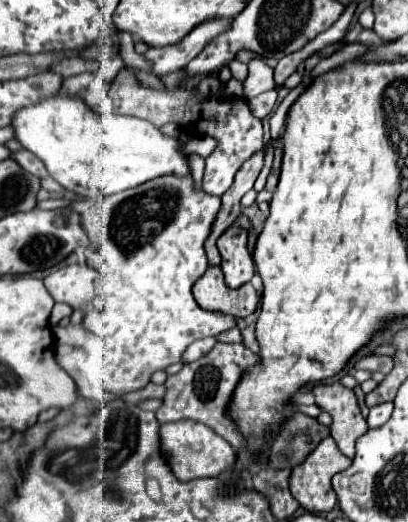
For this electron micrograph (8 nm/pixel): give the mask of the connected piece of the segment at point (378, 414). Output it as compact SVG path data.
M382 403L382 405L376 405L370 409L370 415L368 415L368 427L380 427L384 425L390 415L392 415L392 403Z

